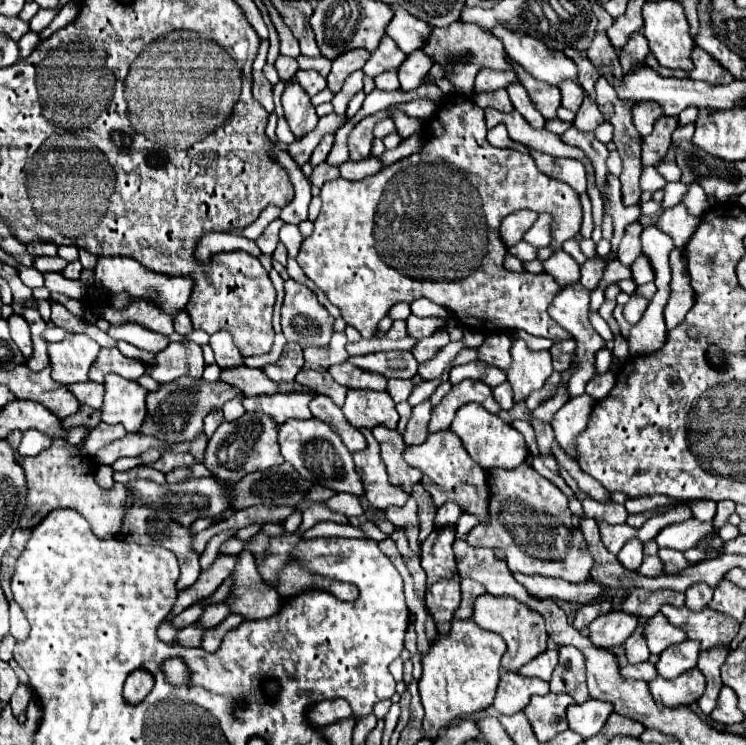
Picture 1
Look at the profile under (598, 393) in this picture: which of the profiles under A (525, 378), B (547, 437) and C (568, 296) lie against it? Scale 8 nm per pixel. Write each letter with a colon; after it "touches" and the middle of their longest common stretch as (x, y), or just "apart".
A: apart
B: apart
C: touches (587, 382)

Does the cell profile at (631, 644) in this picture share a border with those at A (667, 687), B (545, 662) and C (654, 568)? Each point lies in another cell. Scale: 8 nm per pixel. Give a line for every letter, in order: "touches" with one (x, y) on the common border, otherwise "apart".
A: apart
B: apart
C: apart

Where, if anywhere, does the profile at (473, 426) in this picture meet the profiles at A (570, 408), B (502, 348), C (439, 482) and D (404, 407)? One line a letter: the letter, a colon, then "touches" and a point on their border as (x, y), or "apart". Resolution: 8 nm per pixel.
A: apart
B: apart
C: touches (467, 452)
D: apart

